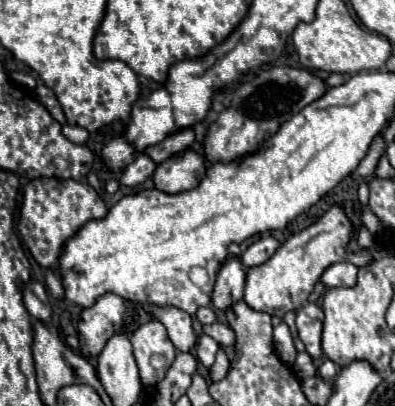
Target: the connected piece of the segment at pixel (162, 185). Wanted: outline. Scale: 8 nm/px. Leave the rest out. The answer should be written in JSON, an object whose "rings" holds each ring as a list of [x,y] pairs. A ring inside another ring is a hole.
{"rings":[[[188,149],[160,163],[152,179],[158,191],[174,195],[178,191],[194,189],[204,173],[206,173],[206,159],[200,153]]]}

